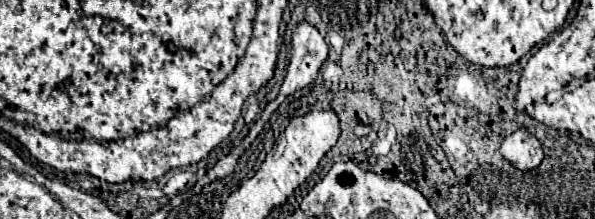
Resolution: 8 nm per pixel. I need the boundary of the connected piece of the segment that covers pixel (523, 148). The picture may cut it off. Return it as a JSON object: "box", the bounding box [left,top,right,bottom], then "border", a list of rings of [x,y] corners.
{"box":[500,127,544,169],"border":[[[524,127],[516,129],[512,135],[508,135],[502,141],[500,153],[518,169],[534,169],[540,165],[544,157],[542,143]]]}

